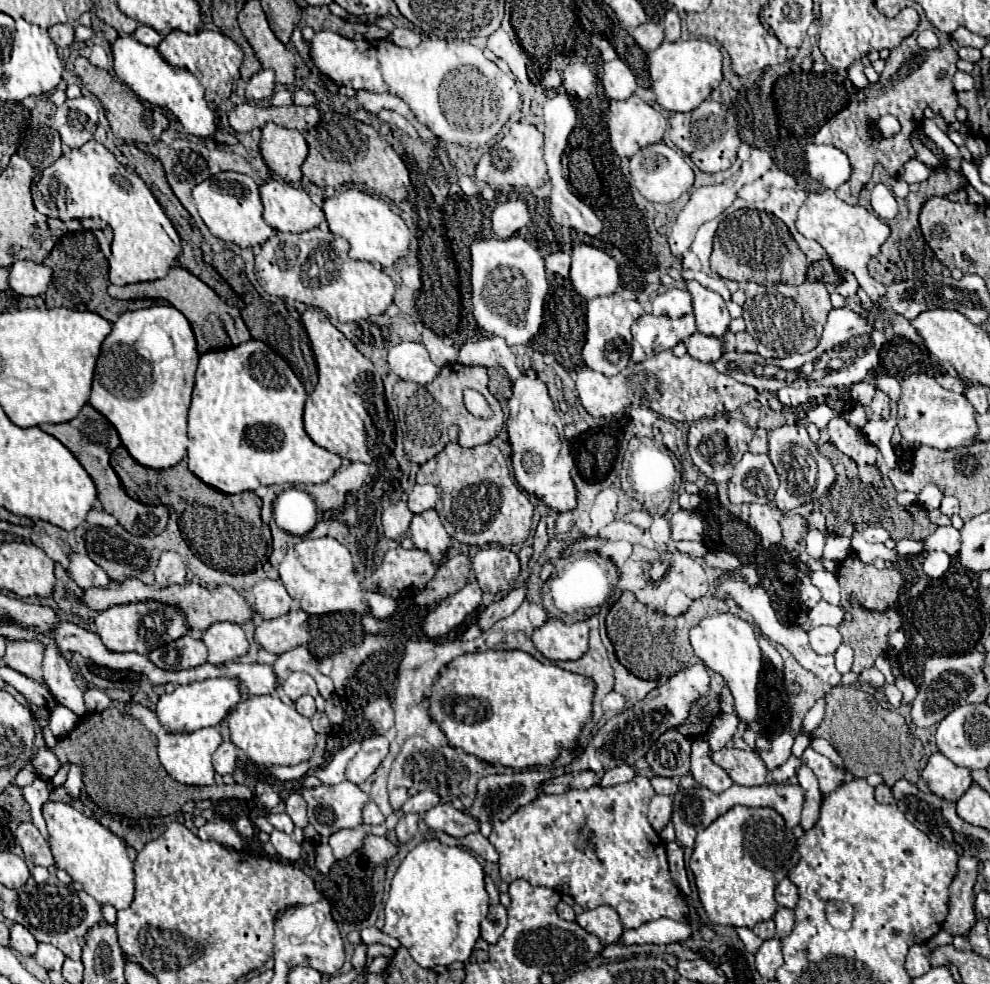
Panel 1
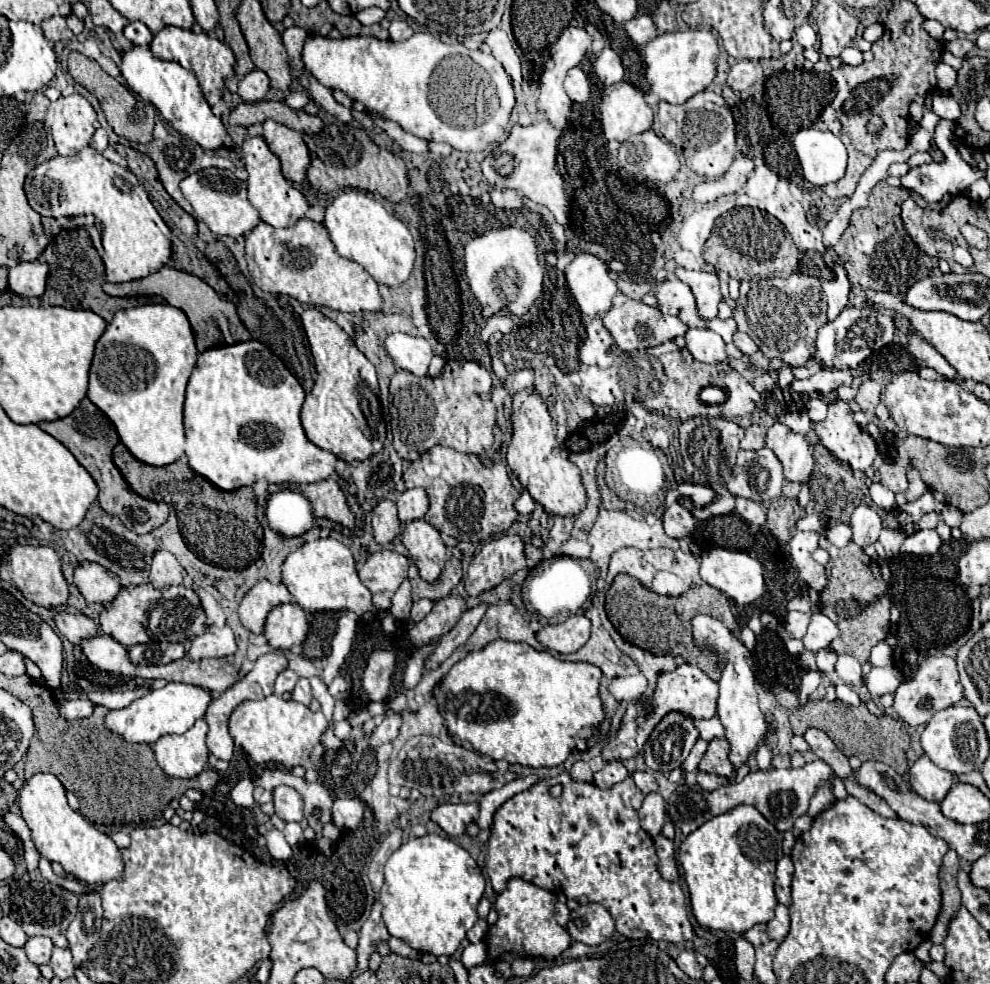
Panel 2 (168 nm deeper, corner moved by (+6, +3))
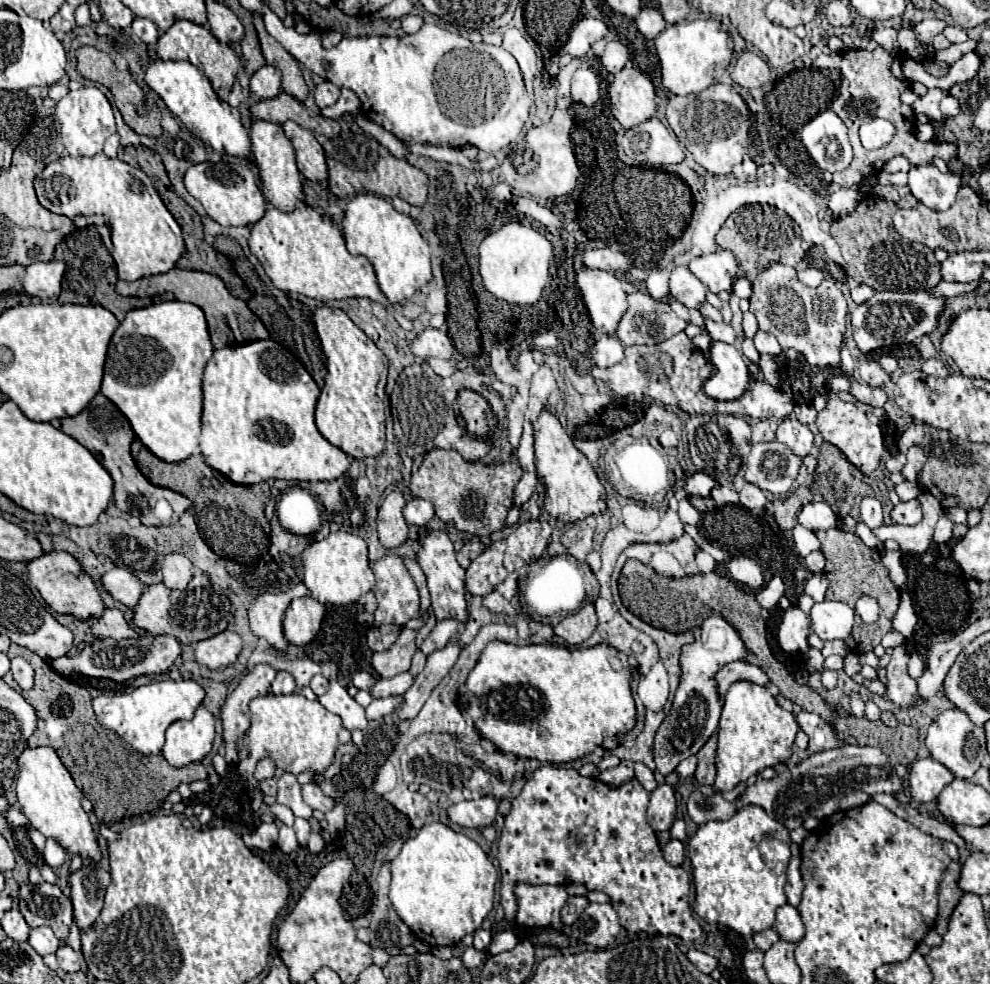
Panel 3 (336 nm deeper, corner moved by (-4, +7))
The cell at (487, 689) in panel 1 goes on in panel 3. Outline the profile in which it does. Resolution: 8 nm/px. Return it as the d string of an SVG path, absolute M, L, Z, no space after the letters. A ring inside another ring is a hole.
M492 641L480 655L476 667L470 671L468 681L466 681L466 693L460 697L460 703L468 709L468 713L474 717L476 729L480 731L480 735L484 739L490 739L500 751L504 753L514 753L516 757L528 757L528 759L538 759L538 761L548 761L548 763L570 763L576 761L588 753L592 753L598 745L602 745L604 737L616 737L622 733L628 733L630 729L634 729L636 725L636 705L632 699L632 691L630 691L630 683L632 683L632 665L628 663L628 657L618 651L612 645L594 645L588 649L572 649L572 647L564 647L564 645L510 645L510 643L502 643L502 641Z

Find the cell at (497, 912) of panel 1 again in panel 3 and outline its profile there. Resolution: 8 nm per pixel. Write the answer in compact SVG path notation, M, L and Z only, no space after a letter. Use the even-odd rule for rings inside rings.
M478 929L478 931L474 933L474 949L478 949L478 951L484 951L484 949L488 949L490 941L492 941L492 933L490 933L490 931Z

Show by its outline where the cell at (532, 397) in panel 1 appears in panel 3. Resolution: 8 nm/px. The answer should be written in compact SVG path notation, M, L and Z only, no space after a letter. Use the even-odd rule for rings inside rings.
M548 409L542 411L534 423L534 447L536 447L536 471L538 479L546 487L544 509L562 523L574 523L588 515L600 515L606 511L606 491L596 477L590 461L580 453L568 433L562 429L556 415Z

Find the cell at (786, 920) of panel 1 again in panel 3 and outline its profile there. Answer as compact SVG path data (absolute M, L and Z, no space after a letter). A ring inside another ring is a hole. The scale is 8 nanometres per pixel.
M788 903L778 907L774 931L780 935L780 939L784 939L788 943L798 943L804 937L804 923L802 923L796 907L792 907Z

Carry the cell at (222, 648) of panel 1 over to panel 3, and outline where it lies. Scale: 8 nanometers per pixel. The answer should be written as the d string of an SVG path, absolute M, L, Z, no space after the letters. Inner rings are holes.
M226 629L210 639L196 643L196 661L210 671L224 671L234 665L242 647L242 639L232 629Z

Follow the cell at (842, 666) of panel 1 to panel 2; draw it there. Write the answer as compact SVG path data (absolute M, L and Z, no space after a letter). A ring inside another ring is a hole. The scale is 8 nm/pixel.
M830 647L826 649L820 649L816 653L816 663L818 663L818 671L822 673L834 673L834 667L836 667L836 661L838 661L838 653Z

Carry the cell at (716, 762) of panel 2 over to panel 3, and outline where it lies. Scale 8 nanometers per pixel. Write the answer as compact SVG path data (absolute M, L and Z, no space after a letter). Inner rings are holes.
M712 735L706 741L706 745L696 753L698 765L696 765L696 771L694 771L694 779L700 785L712 785L714 783L714 751L716 751L716 743L718 743L718 737Z

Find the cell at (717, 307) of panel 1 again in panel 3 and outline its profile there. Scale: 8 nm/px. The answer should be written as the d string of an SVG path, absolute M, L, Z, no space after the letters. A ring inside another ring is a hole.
M718 249L710 255L696 257L688 263L690 271L712 291L732 291L732 283L738 275L738 263L732 251L728 249Z

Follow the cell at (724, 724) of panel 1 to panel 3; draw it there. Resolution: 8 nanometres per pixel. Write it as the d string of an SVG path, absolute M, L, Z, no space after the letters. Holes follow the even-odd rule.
M692 755L690 759L684 759L682 763L678 763L678 767L676 767L678 777L680 777L680 779L688 779L688 777L692 777L692 775L694 775L694 763L696 763L694 755Z

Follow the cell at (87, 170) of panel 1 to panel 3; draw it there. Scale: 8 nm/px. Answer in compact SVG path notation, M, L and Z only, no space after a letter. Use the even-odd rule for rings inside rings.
M104 153L94 157L64 155L46 167L42 179L48 199L60 207L62 215L70 219L74 217L72 221L76 227L100 226L98 233L116 261L120 279L136 281L148 275L166 273L174 269L184 253L180 226L164 207L150 177L140 167L130 167L120 159L106 157Z

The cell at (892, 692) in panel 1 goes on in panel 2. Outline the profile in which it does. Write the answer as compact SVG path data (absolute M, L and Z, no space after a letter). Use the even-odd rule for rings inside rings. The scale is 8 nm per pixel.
M840 655L838 663L836 663L836 673L844 683L850 683L854 687L866 685L864 675L862 675L862 665L850 655Z

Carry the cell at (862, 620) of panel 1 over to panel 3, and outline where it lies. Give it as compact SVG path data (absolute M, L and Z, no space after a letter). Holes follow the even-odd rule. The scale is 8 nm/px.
M834 527L834 529L826 529L826 531L816 531L816 537L820 541L820 551L826 557L826 565L824 565L824 575L828 579L826 599L840 599L844 603L856 603L856 599L862 593L868 593L868 595L874 595L880 603L880 617L874 625L864 625L862 621L856 621L854 629L852 629L854 649L858 653L872 651L880 643L880 639L892 629L892 617L898 609L900 591L892 583L888 569L880 561L880 555L874 549L866 547L856 533L844 533L842 529Z

